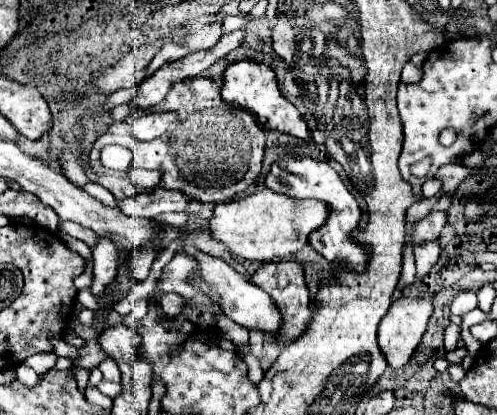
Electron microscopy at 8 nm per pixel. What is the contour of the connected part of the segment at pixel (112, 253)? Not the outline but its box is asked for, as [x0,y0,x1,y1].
[91,235,119,295]

